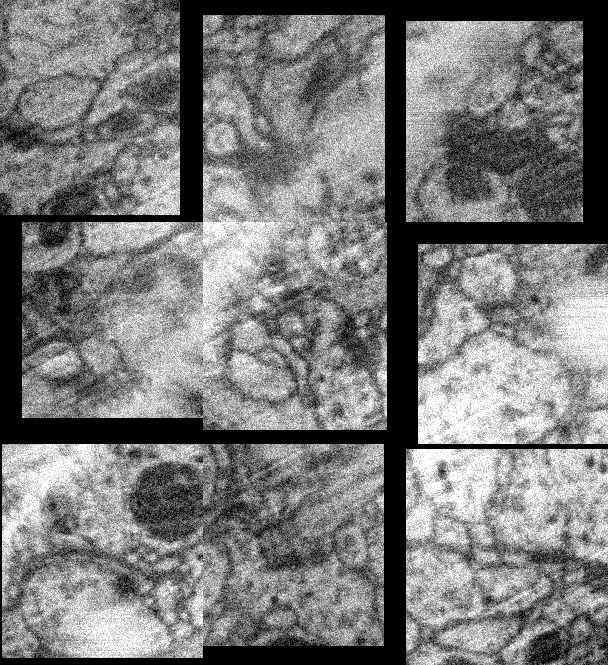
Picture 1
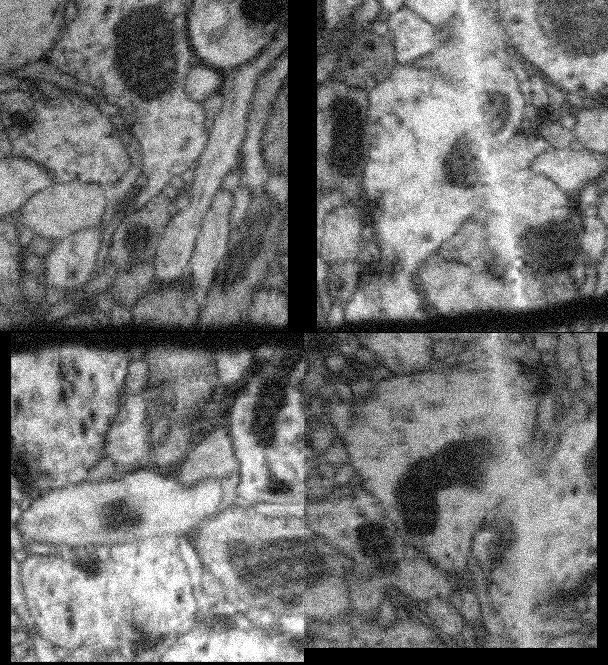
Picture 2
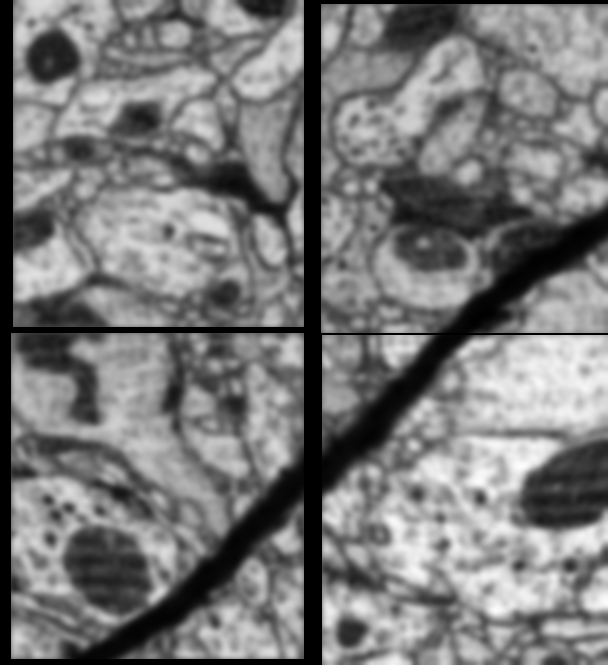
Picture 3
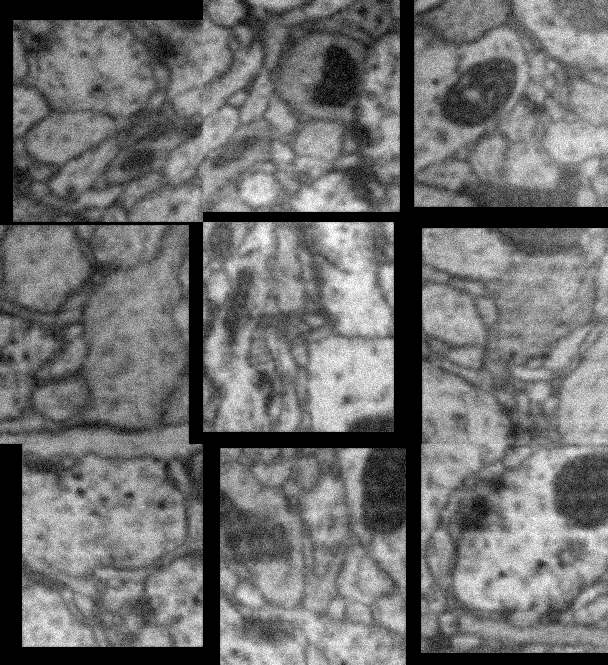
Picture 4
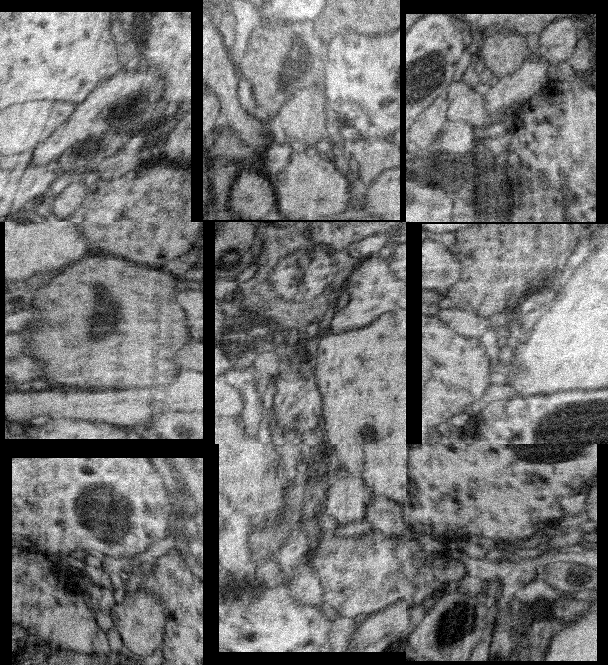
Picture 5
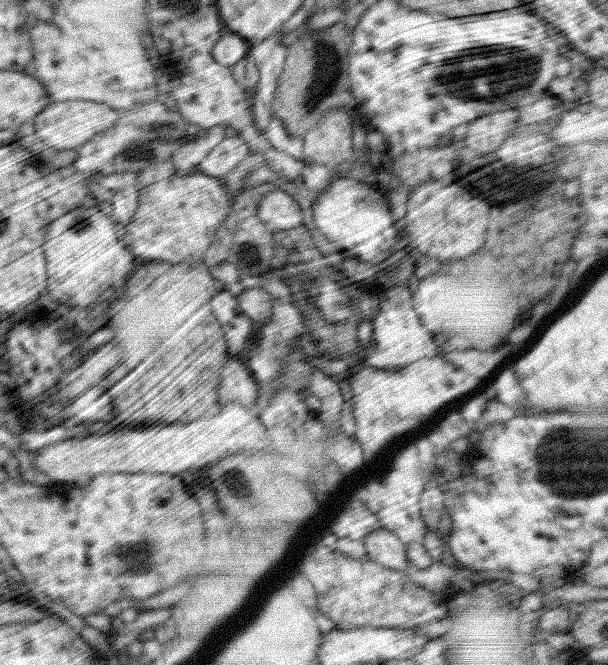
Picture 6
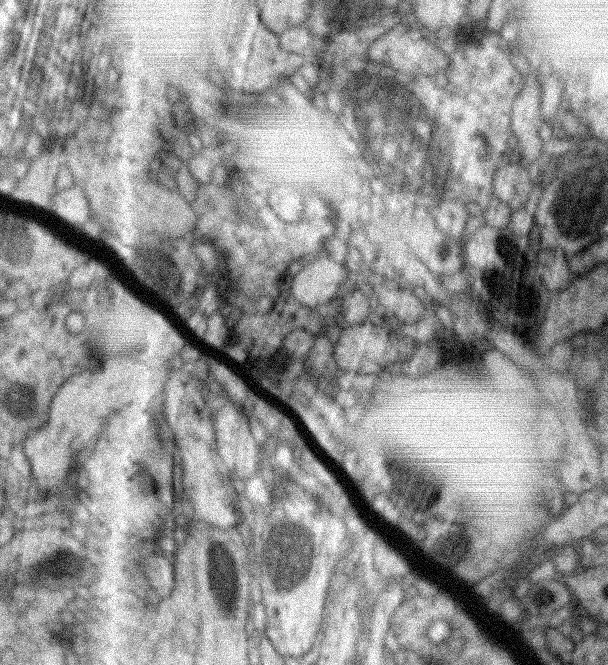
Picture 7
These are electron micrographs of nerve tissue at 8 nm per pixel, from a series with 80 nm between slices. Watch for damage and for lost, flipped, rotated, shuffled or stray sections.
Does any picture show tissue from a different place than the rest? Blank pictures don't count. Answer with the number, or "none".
7

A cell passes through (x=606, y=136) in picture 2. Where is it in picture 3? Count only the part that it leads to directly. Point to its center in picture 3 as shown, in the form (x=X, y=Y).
(x=524, y=91)

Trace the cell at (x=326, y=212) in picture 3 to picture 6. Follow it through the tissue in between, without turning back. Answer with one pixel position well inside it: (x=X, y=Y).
(x=355, y=219)

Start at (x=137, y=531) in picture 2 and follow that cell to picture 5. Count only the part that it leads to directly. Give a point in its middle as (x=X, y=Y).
(x=198, y=391)

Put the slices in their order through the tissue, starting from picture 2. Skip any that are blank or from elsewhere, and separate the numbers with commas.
2, 4, 6, 5, 1, 3

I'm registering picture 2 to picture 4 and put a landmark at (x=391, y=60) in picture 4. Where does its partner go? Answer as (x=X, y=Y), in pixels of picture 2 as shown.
(x=395, y=108)

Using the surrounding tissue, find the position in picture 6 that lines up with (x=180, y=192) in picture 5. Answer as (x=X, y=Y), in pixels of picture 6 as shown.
(x=219, y=190)

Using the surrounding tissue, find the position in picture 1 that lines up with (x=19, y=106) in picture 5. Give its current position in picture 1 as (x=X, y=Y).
(x=47, y=83)

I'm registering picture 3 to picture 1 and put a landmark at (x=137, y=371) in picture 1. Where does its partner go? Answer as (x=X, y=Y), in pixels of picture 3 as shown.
(x=47, y=433)

